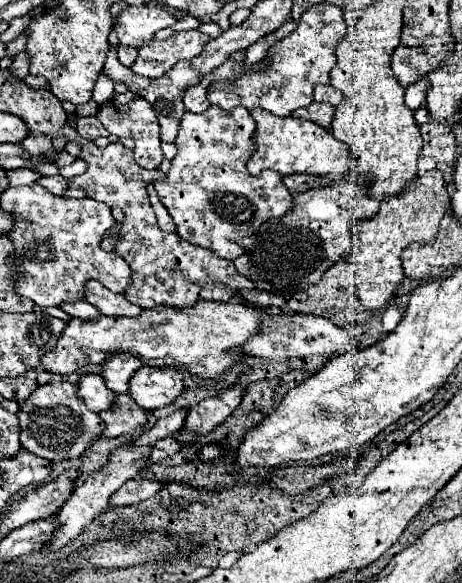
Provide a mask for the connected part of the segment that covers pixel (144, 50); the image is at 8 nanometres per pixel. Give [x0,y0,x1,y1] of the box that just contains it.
[130,31,210,77]

